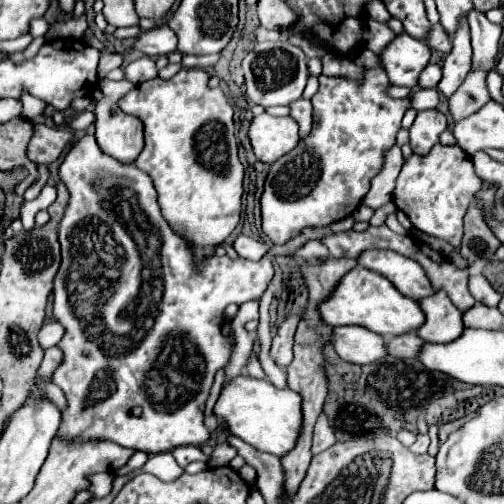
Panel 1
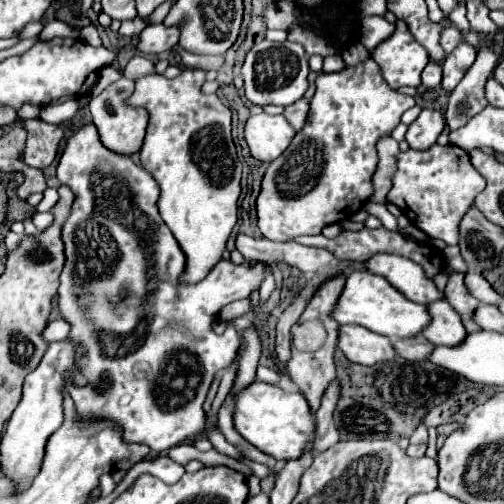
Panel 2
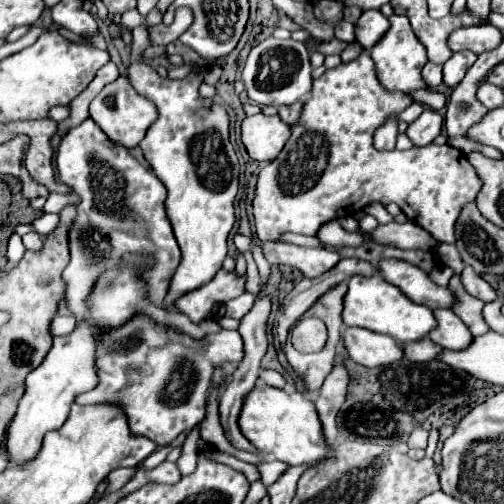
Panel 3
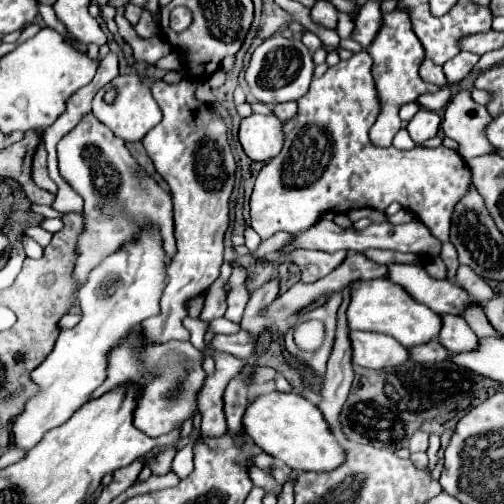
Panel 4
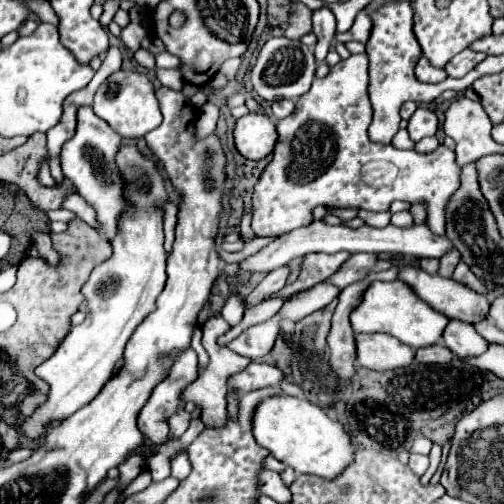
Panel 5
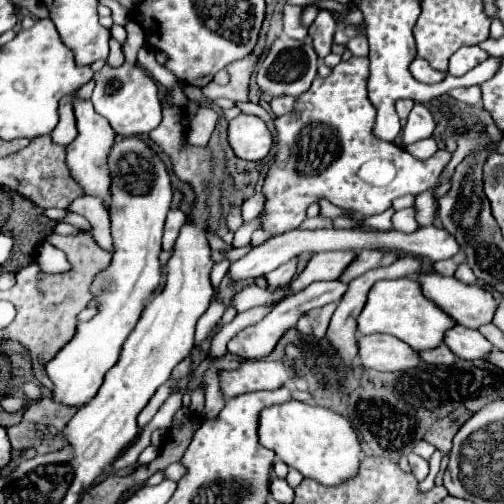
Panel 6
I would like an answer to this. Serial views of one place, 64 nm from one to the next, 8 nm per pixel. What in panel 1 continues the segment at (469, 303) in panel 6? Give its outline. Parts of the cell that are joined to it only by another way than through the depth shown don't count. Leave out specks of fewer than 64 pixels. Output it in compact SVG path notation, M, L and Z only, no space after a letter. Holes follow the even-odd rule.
M368 250L362 252L358 264L386 276L404 296L420 300L434 294L424 270L410 258L404 258L390 250Z

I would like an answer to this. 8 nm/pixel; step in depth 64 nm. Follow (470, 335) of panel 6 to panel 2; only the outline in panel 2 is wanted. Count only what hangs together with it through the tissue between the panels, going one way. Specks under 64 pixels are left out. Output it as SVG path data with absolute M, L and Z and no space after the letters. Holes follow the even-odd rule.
M440 298L432 304L428 304L428 314L432 322L428 328L424 328L422 336L428 338L434 346L456 346L464 340L466 328L460 320L460 314L448 304L446 298ZM434 314L444 314L444 316L434 316Z

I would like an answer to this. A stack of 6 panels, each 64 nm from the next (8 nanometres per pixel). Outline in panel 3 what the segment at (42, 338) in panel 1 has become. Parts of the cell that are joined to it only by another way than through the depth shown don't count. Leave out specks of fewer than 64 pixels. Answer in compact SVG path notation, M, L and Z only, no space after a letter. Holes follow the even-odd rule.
M56 316L50 324L50 332L52 332L52 336L60 336L60 334L64 336L64 334L72 332L74 326L76 326L76 322L72 316Z

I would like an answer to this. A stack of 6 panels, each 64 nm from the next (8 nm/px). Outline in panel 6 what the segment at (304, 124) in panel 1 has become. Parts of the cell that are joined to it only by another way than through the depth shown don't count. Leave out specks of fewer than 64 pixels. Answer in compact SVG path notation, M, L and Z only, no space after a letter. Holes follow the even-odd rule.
M278 96L278 98L272 98L270 106L272 106L272 112L276 114L276 118L278 118L278 116L284 116L284 114L288 114L288 112L292 112L294 100L296 100L296 98L292 98L292 96Z

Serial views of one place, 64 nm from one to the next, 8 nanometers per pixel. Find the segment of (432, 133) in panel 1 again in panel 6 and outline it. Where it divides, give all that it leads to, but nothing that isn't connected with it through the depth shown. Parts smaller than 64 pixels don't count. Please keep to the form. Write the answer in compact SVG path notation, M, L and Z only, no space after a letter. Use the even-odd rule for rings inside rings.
M414 104L408 122L404 126L404 134L402 134L402 142L404 144L414 144L422 138L430 138L432 132L436 128L434 116L430 114L430 110L424 104Z

